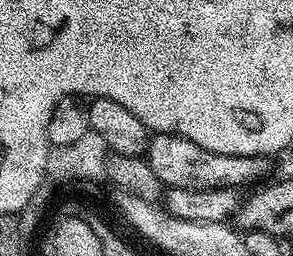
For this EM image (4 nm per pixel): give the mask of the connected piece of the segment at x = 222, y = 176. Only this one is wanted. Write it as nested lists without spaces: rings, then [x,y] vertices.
[[[153,133],[148,140],[146,160],[154,168],[154,176],[168,190],[208,190],[234,189],[248,186],[258,178],[264,177],[273,159],[263,154],[254,156],[234,156],[222,152],[210,152],[194,140],[186,140],[177,134]]]

